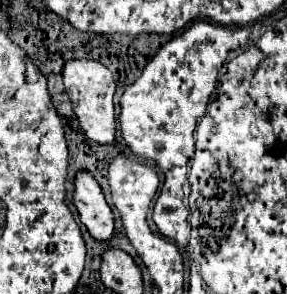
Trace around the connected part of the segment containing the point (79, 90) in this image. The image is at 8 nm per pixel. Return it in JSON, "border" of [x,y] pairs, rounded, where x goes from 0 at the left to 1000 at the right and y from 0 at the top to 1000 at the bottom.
{"border":[[[247,201],[220,221],[220,289],[226,316],[247,337],[254,378],[310,473],[331,486],[387,486],[401,473],[401,364],[394,364],[394,316],[401,316],[401,276],[387,241],[317,201]]]}

